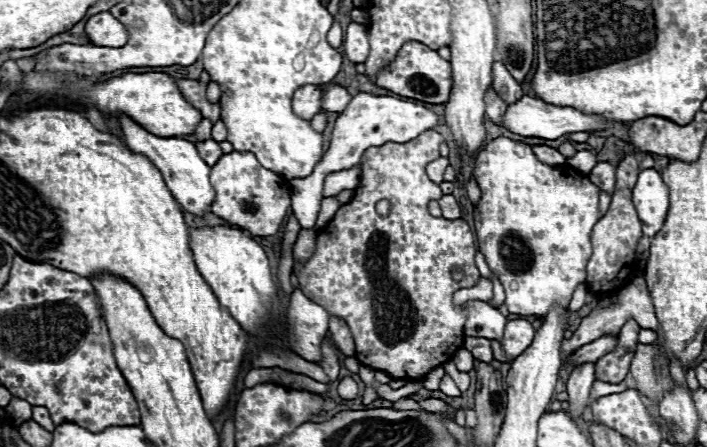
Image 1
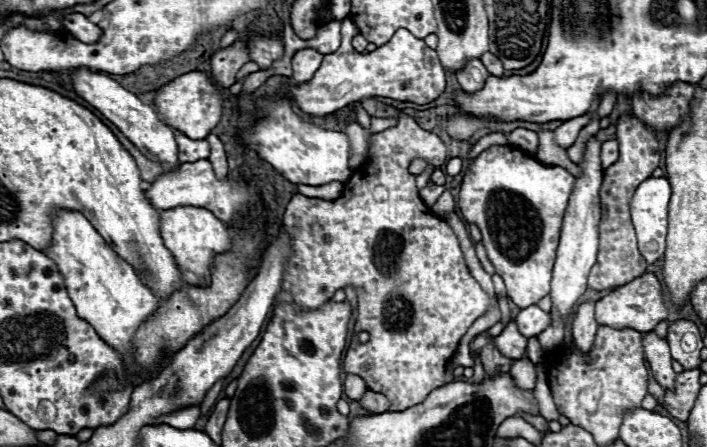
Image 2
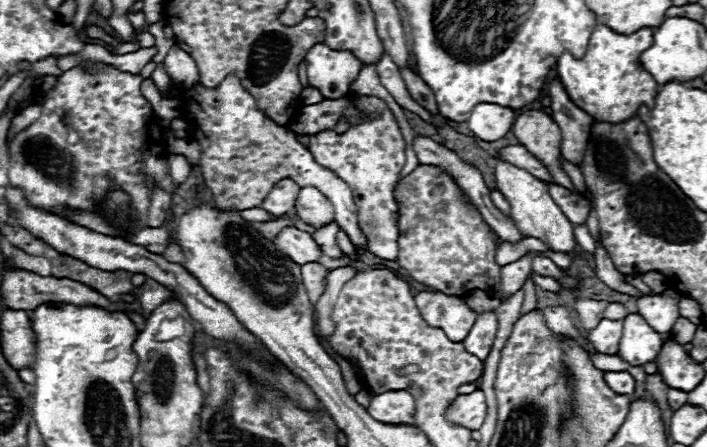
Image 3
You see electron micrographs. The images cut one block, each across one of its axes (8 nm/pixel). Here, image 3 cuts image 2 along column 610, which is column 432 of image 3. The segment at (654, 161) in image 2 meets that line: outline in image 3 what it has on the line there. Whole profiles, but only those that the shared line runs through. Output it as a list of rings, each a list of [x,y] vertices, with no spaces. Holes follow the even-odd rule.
[[[418,164],[394,188],[394,200],[398,204],[398,214],[400,214],[398,216],[398,230],[400,230],[398,264],[406,268],[416,282],[456,296],[462,296],[468,290],[476,290],[476,288],[490,292],[496,290],[500,282],[500,266],[494,262],[498,234],[484,222],[476,206],[464,202],[462,196],[464,192],[454,182],[454,178],[446,174],[442,168],[430,164]]]

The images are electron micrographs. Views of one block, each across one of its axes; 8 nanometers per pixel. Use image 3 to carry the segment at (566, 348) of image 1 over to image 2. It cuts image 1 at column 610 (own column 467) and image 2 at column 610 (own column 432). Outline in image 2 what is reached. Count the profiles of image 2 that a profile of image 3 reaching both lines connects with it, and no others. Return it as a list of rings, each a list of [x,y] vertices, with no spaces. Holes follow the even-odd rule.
[[[644,272],[642,276],[634,278],[632,282],[618,286],[608,296],[600,298],[596,302],[596,322],[600,326],[612,326],[612,328],[634,328],[638,332],[652,332],[658,322],[668,318],[668,308],[664,304],[662,286],[652,272]],[[642,286],[648,286],[648,290],[642,290]]]

